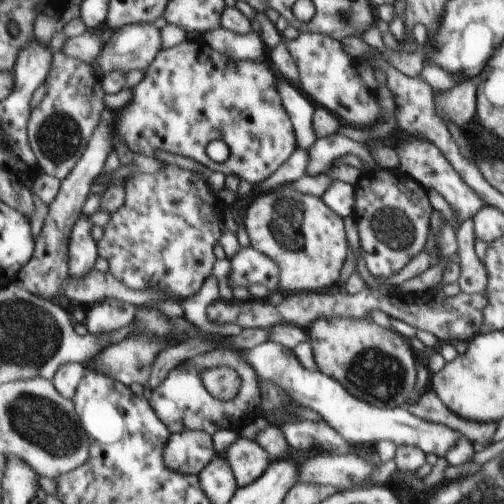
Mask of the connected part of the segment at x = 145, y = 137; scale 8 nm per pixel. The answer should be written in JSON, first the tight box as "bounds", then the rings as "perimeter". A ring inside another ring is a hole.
{"bounds":[114,36,298,184],"perimeter":[[[198,36],[188,37],[184,42],[173,46],[172,48],[162,49],[156,58],[150,63],[150,66],[145,70],[144,77],[137,86],[132,88],[133,98],[130,103],[125,107],[116,110],[115,114],[115,133],[114,137],[116,145],[119,142],[124,142],[126,146],[135,154],[143,154],[150,158],[156,156],[156,152],[163,150],[165,153],[178,154],[178,156],[186,156],[192,158],[196,162],[200,162],[209,168],[211,171],[222,172],[225,175],[236,175],[246,182],[251,184],[260,184],[263,180],[266,180],[273,172],[278,170],[278,167],[285,162],[285,160],[298,148],[297,140],[295,137],[295,128],[292,121],[283,107],[280,93],[277,89],[278,75],[273,70],[272,66],[268,62],[264,61],[235,61],[229,56],[223,55],[221,52],[216,52],[208,43]],[[212,140],[223,140],[226,142],[229,148],[228,159],[224,162],[217,163],[212,161],[206,153],[206,146]]]}

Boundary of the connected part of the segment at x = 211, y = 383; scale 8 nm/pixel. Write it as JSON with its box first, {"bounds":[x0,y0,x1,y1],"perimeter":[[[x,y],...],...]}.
{"bounds":[201,366,241,401],"perimeter":[[[227,366],[204,369],[201,381],[214,398],[225,401],[236,398],[241,388],[241,376],[237,370]]]}

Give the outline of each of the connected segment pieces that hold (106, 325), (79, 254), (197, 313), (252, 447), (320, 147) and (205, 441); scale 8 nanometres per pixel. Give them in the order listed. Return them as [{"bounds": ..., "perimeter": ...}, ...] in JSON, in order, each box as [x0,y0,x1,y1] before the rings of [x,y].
[{"bounds":[85,299,136,335],"perimeter":[[[107,299],[87,310],[85,325],[90,334],[104,335],[130,325],[135,319],[136,311],[136,305]]]},{"bounds":[69,215,99,277],"perimeter":[[[81,215],[75,222],[69,238],[69,277],[78,277],[88,275],[96,266],[99,252],[97,251],[97,242],[92,237],[92,222],[90,216]]]},{"bounds":[181,278,244,337],"perimeter":[[[216,278],[205,280],[202,288],[192,296],[181,301],[184,317],[200,331],[219,335],[221,337],[237,336],[244,328],[234,323],[218,324],[209,321],[207,306],[220,298],[218,293],[218,280]]]},{"bounds":[223,437,270,487],"perimeter":[[[238,437],[223,456],[234,473],[237,485],[246,487],[258,480],[269,467],[270,458],[257,441]]]},{"bounds":[305,133,384,177],"perimeter":[[[339,133],[317,138],[314,144],[307,148],[307,151],[308,166],[305,174],[311,177],[330,170],[334,166],[333,160],[348,153],[360,158],[363,164],[363,173],[384,169],[376,162],[371,150],[364,143],[354,141]]]},{"bounds":[164,431,214,476],"perimeter":[[[182,431],[170,436],[164,450],[165,464],[177,473],[200,476],[214,458],[212,438],[204,431]]]}]

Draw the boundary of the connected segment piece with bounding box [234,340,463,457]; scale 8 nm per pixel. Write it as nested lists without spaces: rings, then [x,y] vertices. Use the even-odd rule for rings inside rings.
[[[274,341],[260,343],[251,349],[234,349],[238,351],[255,368],[258,378],[278,385],[296,404],[316,410],[334,430],[351,445],[368,448],[381,440],[391,440],[396,444],[420,448],[426,454],[445,457],[446,453],[463,436],[460,431],[443,424],[422,420],[414,416],[405,406],[378,408],[352,396],[337,380],[326,376],[322,371],[306,370],[297,356],[289,348]]]

